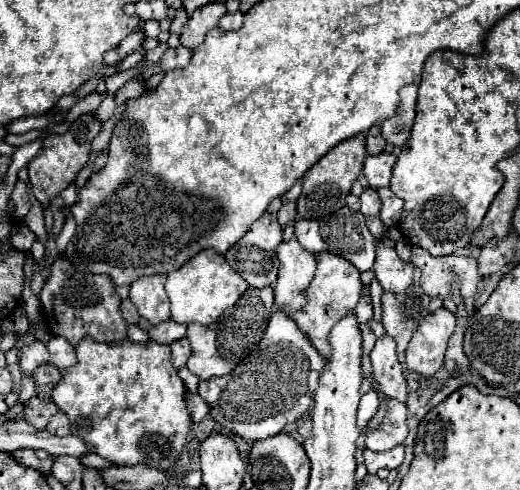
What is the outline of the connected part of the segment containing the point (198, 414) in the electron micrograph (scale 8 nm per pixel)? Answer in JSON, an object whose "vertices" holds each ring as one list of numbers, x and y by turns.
{"vertices":[[188,393,186,395,186,407,190,411,190,417,192,421,202,421,206,415,208,415,208,403,200,399,198,393]]}

